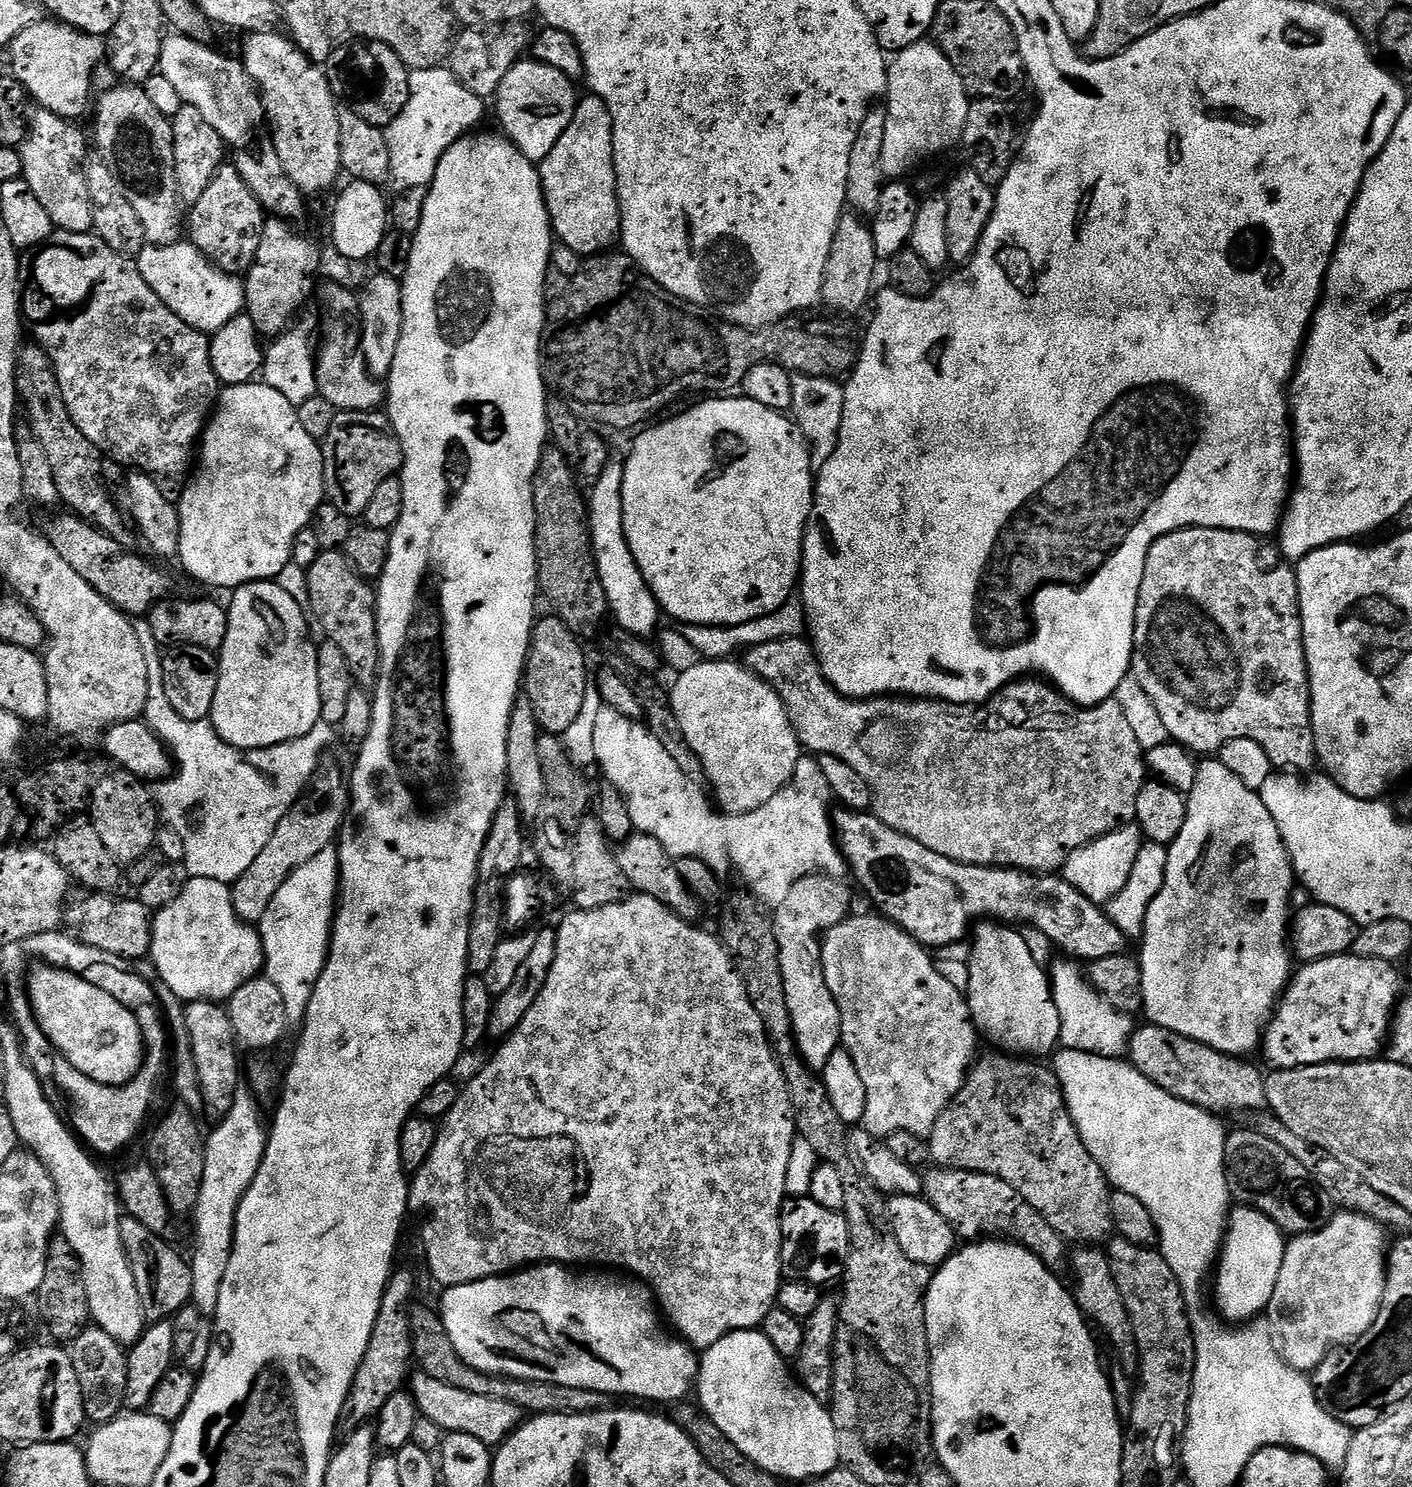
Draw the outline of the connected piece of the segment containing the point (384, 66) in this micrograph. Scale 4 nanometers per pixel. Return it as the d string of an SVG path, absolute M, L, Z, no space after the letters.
M375 42L367 46L356 46L351 49L345 61L336 61L336 76L328 79L332 93L337 101L347 111L358 114L362 122L370 122L370 126L387 129L398 114L402 114L402 106L410 98L410 82L408 81L409 69L385 44Z

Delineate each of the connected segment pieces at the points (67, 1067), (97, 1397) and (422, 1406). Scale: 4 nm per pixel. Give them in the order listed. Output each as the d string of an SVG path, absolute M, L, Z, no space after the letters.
M57 1057L55 1062L55 1074L53 1083L57 1084L59 1091L66 1097L69 1092L76 1096L80 1106L86 1110L88 1118L80 1118L80 1122L72 1122L75 1133L88 1145L94 1152L104 1154L114 1154L120 1148L130 1143L147 1121L145 1116L140 1116L140 1100L136 1100L136 1092L132 1092L130 1083L122 1087L112 1087L104 1083L90 1079L86 1074L82 1074L76 1067L71 1066L70 1062L64 1057Z
M88 1326L71 1343L70 1353L83 1392L87 1419L94 1424L115 1420L124 1408L128 1377L127 1353L123 1347L101 1328Z
M420 1370L420 1373L413 1375L410 1380L410 1395L416 1402L421 1417L424 1416L436 1428L441 1428L441 1433L470 1434L470 1438L478 1438L478 1442L489 1446L499 1446L504 1440L522 1423L522 1410L514 1402L506 1402L506 1398L494 1398L486 1394L470 1394L466 1390L458 1390L458 1386L450 1386L438 1378L429 1376L427 1371Z

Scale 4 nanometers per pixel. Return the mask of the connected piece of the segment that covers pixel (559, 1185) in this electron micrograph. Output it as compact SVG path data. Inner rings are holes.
M632 894L632 895L629 895L629 896L628 896L628 897L627 897L627 898L625 898L625 899L623 899L623 900L621 900L621 901L620 901L620 903L618 903L618 904L611 904L611 905L610 905L610 906L602 906L602 907L601 907L601 908L589 908L589 909L587 909L587 910L572 910L572 913L570 913L570 914L569 914L569 916L568 916L568 917L566 917L566 918L565 918L565 920L564 920L564 921L562 921L562 922L561 922L561 924L560 924L560 926L559 926L559 925L558 925L558 931L557 931L557 954L556 954L556 957L555 957L555 958L554 958L554 962L553 962L553 965L552 965L552 966L550 966L550 978L546 978L546 986L542 986L542 994L538 994L538 1002L534 1002L534 1006L530 1006L530 1010L529 1010L529 1011L528 1011L528 1012L527 1012L527 1014L525 1014L525 1015L524 1015L524 1017L523 1017L523 1018L522 1018L522 1022L521 1022L521 1023L520 1023L520 1024L519 1024L519 1025L518 1025L518 1027L516 1027L516 1028L515 1028L515 1030L514 1030L514 1031L512 1031L512 1034L511 1034L511 1036L509 1036L509 1037L508 1037L508 1039L507 1039L507 1040L505 1040L505 1041L503 1041L503 1043L501 1043L501 1044L500 1044L500 1045L499 1045L499 1047L497 1047L497 1048L500 1048L500 1049L498 1049L498 1050L497 1050L497 1052L496 1052L496 1057L494 1057L494 1058L493 1058L493 1060L492 1060L492 1061L490 1061L490 1062L489 1062L489 1064L488 1064L488 1065L486 1065L486 1066L485 1066L485 1068L484 1068L484 1069L482 1069L482 1070L481 1070L481 1072L480 1072L480 1073L478 1073L478 1074L477 1074L477 1076L476 1076L476 1077L474 1077L474 1078L473 1078L473 1080L472 1080L472 1081L470 1081L470 1082L469 1082L469 1084L468 1084L468 1085L467 1085L467 1084L466 1084L466 1083L465 1083L465 1084L464 1084L464 1085L463 1085L463 1087L461 1087L461 1090L460 1090L460 1097L459 1097L459 1098L458 1098L458 1102L454 1102L454 1110L450 1110L450 1114L449 1114L449 1115L448 1115L448 1116L445 1116L445 1117L444 1117L444 1119L443 1119L443 1121L442 1121L442 1123L441 1123L441 1124L440 1124L440 1125L439 1125L439 1129L440 1129L440 1133L439 1133L439 1134L438 1134L438 1138L437 1138L437 1139L436 1139L436 1141L435 1141L435 1142L434 1142L434 1150L432 1150L432 1151L431 1151L431 1152L430 1152L430 1158L428 1158L428 1159L427 1159L427 1160L426 1160L426 1162L425 1162L425 1163L424 1163L424 1165L422 1165L422 1166L421 1166L421 1168L419 1168L419 1170L418 1170L418 1171L416 1171L416 1173L415 1173L415 1174L414 1174L414 1175L413 1175L413 1176L412 1176L412 1177L411 1177L411 1180L410 1180L410 1187L409 1187L409 1190L408 1190L408 1207L409 1207L409 1209L411 1209L411 1211L412 1211L412 1212L413 1212L413 1213L416 1213L416 1212L428 1212L428 1221L426 1221L426 1222L425 1222L425 1224L424 1224L424 1252L425 1252L425 1254L426 1254L426 1255L428 1255L428 1268L429 1268L429 1270L430 1270L430 1271L432 1271L432 1276L433 1276L433 1278L434 1278L434 1279L436 1279L436 1280L437 1280L437 1282L438 1282L438 1283L440 1283L440 1284L444 1284L444 1285L443 1285L443 1287L444 1287L444 1288L445 1288L445 1289L450 1289L450 1288L453 1288L453 1287L454 1287L454 1286L462 1286L462 1285L463 1285L463 1284L469 1284L469 1283L470 1283L470 1282L478 1282L478 1281L479 1281L479 1280L485 1280L485 1279L486 1279L486 1278L490 1278L490 1277L491 1277L491 1276L503 1276L503 1275L505 1275L505 1274L508 1274L508 1273L511 1273L511 1272L512 1272L512 1271L513 1271L513 1270L524 1270L524 1269L527 1269L527 1268L528 1268L528 1267L529 1267L529 1266L535 1266L535 1265L538 1265L538 1264L562 1264L562 1265L565 1265L565 1266L576 1266L576 1265L572 1265L572 1264L605 1264L605 1266L606 1266L606 1267L608 1267L608 1268L605 1268L605 1269L608 1269L608 1270L616 1270L616 1269L612 1269L612 1268L621 1268L621 1270L622 1270L622 1271L624 1271L624 1272L621 1272L621 1273L624 1273L624 1274L631 1274L631 1275L632 1275L632 1276L633 1276L633 1277L636 1277L636 1278L639 1278L639 1279L640 1279L640 1280L641 1280L641 1281L643 1281L643 1283L644 1283L644 1284L645 1284L645 1285L647 1285L647 1287L649 1287L649 1288L651 1288L651 1289L652 1289L652 1295L653 1295L653 1297L654 1297L654 1299L655 1299L655 1301L656 1301L656 1303L657 1303L657 1305L658 1305L658 1308L659 1308L659 1311L660 1311L660 1312L661 1312L661 1313L663 1313L663 1315L664 1315L664 1316L665 1316L665 1317L666 1317L666 1320L667 1320L667 1323L668 1323L668 1320L669 1320L669 1322L670 1322L670 1323L672 1323L672 1324L673 1324L673 1326L672 1326L672 1325L671 1325L671 1327L672 1327L672 1328L673 1328L673 1329L674 1329L674 1332L675 1332L675 1335L677 1335L677 1336L679 1336L679 1337L680 1337L680 1339L681 1339L681 1340L683 1340L683 1341L684 1341L684 1343L685 1343L685 1344L689 1344L689 1346L690 1346L690 1347L691 1347L691 1348L692 1348L692 1349L693 1349L693 1350L703 1350L703 1349L706 1349L706 1348L709 1348L709 1347L710 1347L710 1346L714 1346L714 1342L718 1342L718 1341L719 1341L719 1340L721 1340L721 1339L722 1339L722 1338L726 1338L726 1337L727 1337L727 1336L729 1336L729 1334L730 1334L730 1333L732 1333L732 1332L746 1332L746 1331L749 1331L749 1330L756 1330L756 1329L759 1329L759 1328L760 1328L760 1327L761 1327L761 1325L763 1325L763 1322L764 1322L764 1319L765 1319L765 1318L766 1318L766 1314L770 1314L770 1310L771 1310L771 1309L772 1309L772 1308L774 1308L774 1307L777 1307L777 1302L776 1302L776 1299L777 1299L777 1298L778 1298L778 1294L779 1294L779 1293L780 1293L780 1285L781 1285L781 1283L782 1283L782 1273L781 1273L781 1271L780 1271L780 1255L781 1255L781 1254L782 1254L782 1230L781 1230L781 1229L780 1229L780 1217L781 1217L781 1215L782 1215L782 1209L783 1209L783 1207L784 1207L784 1205L785 1205L785 1203L786 1203L786 1166L790 1166L790 1150L791 1150L791 1149L792 1149L792 1147L793 1147L793 1146L794 1146L794 1142L795 1142L795 1141L796 1141L796 1139L797 1139L797 1138L798 1138L798 1133L797 1133L797 1130L796 1130L796 1119L795 1119L795 1118L794 1118L794 1110L793 1110L793 1109L792 1109L792 1103L791 1103L791 1102L790 1102L790 1090L789 1090L789 1089L788 1089L788 1087L787 1087L787 1086L786 1086L786 1082L785 1082L785 1081L784 1081L784 1075L783 1075L783 1074L782 1074L782 1070L781 1070L781 1069L780 1069L780 1062L779 1062L779 1060L777 1060L777 1058L776 1058L776 1056L775 1056L775 1055L774 1055L774 1053L773 1053L773 1052L772 1052L772 1041L771 1041L771 1040L769 1040L769 1039L768 1039L768 1031L767 1031L767 1030L766 1030L766 1029L765 1029L765 1028L764 1028L764 1023L763 1023L763 1022L762 1022L762 1018L758 1018L758 1010L754 1010L754 1006L753 1006L753 1005L752 1005L752 1000L751 1000L751 998L749 998L749 996L748 996L748 991L747 991L747 990L746 990L746 986L745 986L745 985L744 985L744 980L743 980L743 978L741 978L741 977L740 977L740 972L739 972L739 970L738 970L738 969L736 969L736 961L734 961L734 960L733 960L733 959L732 959L732 955L731 955L731 953L730 953L730 952L729 952L729 951L728 951L728 949L727 949L727 948L725 948L725 946L724 946L724 944L722 944L722 943L721 943L721 941L720 941L720 940L719 940L719 939L717 939L717 937L716 937L716 936L715 936L715 935L713 935L713 937L712 937L712 936L711 936L711 934L710 934L710 933L708 933L708 932L703 932L703 930L702 930L702 929L700 929L700 928L696 928L696 927L700 927L700 926L697 926L697 925L696 925L696 924L695 924L695 923L693 923L693 921L690 921L690 920L683 920L683 919L682 919L682 918L681 918L681 916L680 916L680 915L679 915L679 914L678 914L678 913L677 913L677 912L671 912L671 911L670 911L670 910L669 910L669 908L667 908L667 906L665 906L665 904L663 904L663 903L662 903L662 902L658 902L658 901L657 901L657 900L656 900L656 899L654 899L654 897L653 897L653 896L645 896L645 895L643 895L643 894Z

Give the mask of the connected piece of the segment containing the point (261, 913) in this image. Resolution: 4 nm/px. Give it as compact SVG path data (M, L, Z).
M327 764L319 771L314 782L314 792L324 800L331 803L324 808L315 808L314 805L305 803L303 806L297 806L289 811L274 834L270 836L270 841L266 842L265 849L262 850L254 860L246 874L233 884L232 901L235 904L235 910L240 918L251 924L258 924L265 916L270 902L278 892L283 882L286 882L294 870L301 866L306 866L315 855L320 854L322 850L329 848L337 839L341 828L347 821L347 812L350 807L350 790L346 785L346 776L341 770L330 764Z

